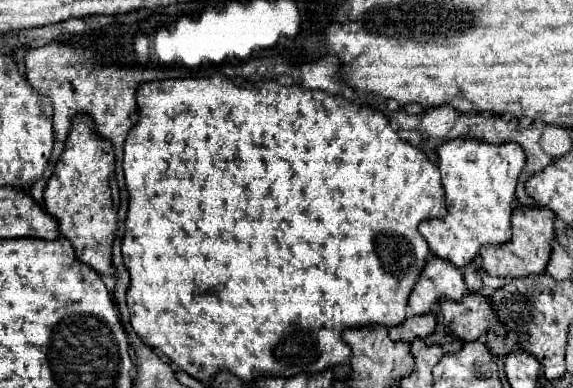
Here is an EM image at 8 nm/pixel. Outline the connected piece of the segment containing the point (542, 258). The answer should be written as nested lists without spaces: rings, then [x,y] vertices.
[[[514,207],[512,213],[512,229],[514,235],[508,241],[508,245],[494,245],[494,247],[484,247],[480,251],[480,259],[482,259],[482,269],[488,275],[494,277],[512,277],[512,279],[520,279],[520,277],[528,277],[528,275],[536,275],[536,273],[544,273],[550,255],[552,255],[552,241],[554,241],[554,219],[556,215],[548,209],[538,209],[538,207]]]

